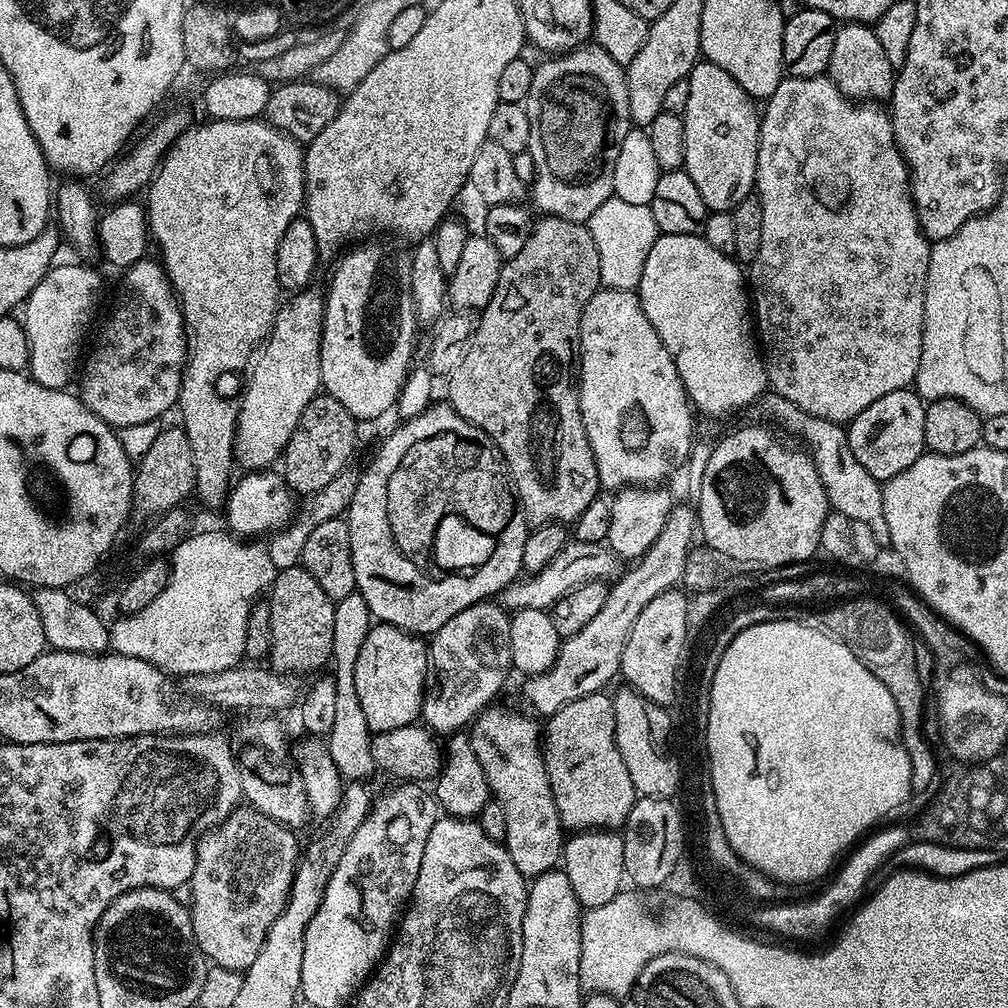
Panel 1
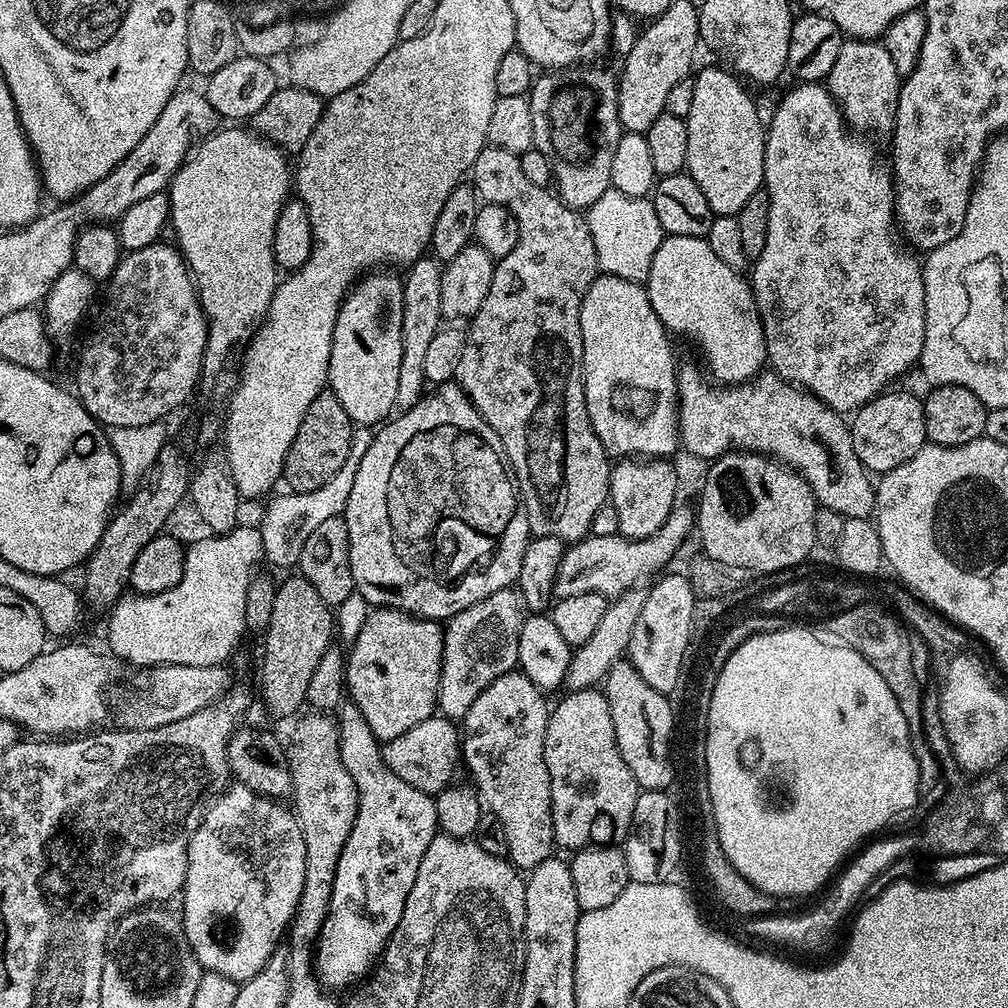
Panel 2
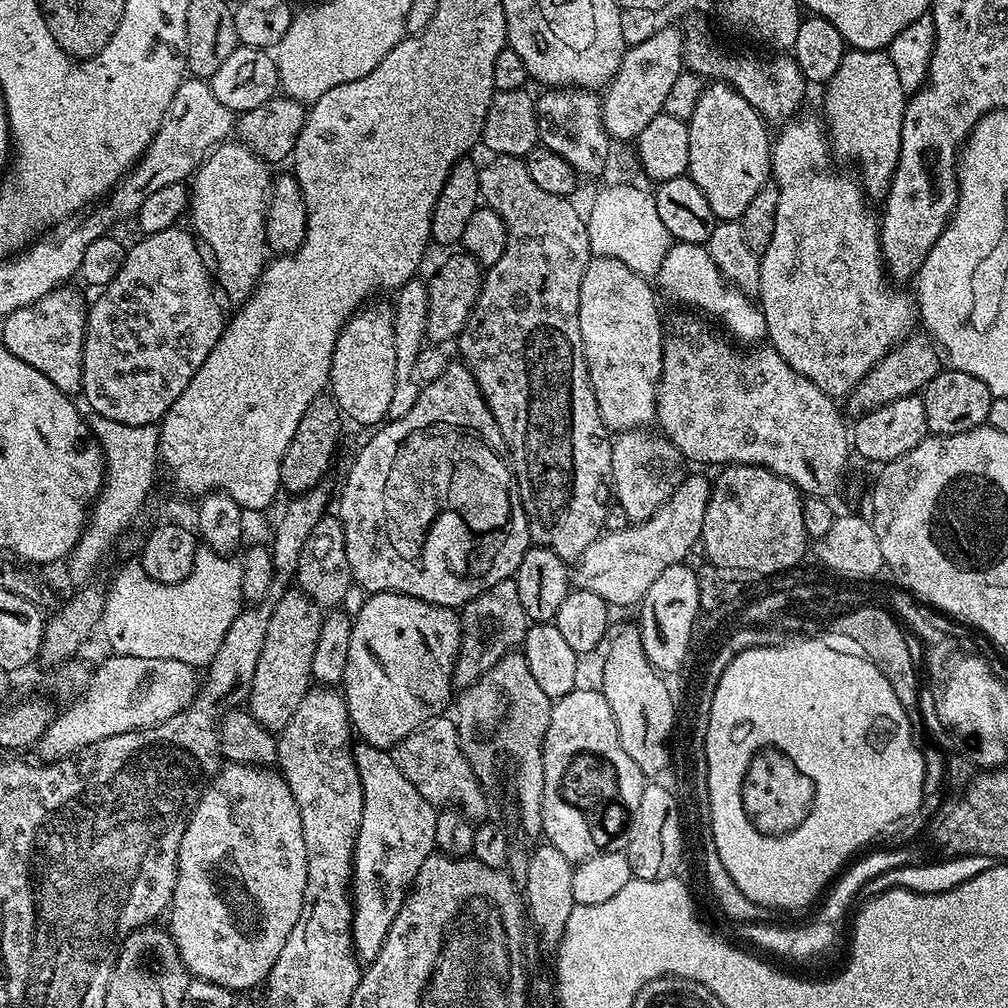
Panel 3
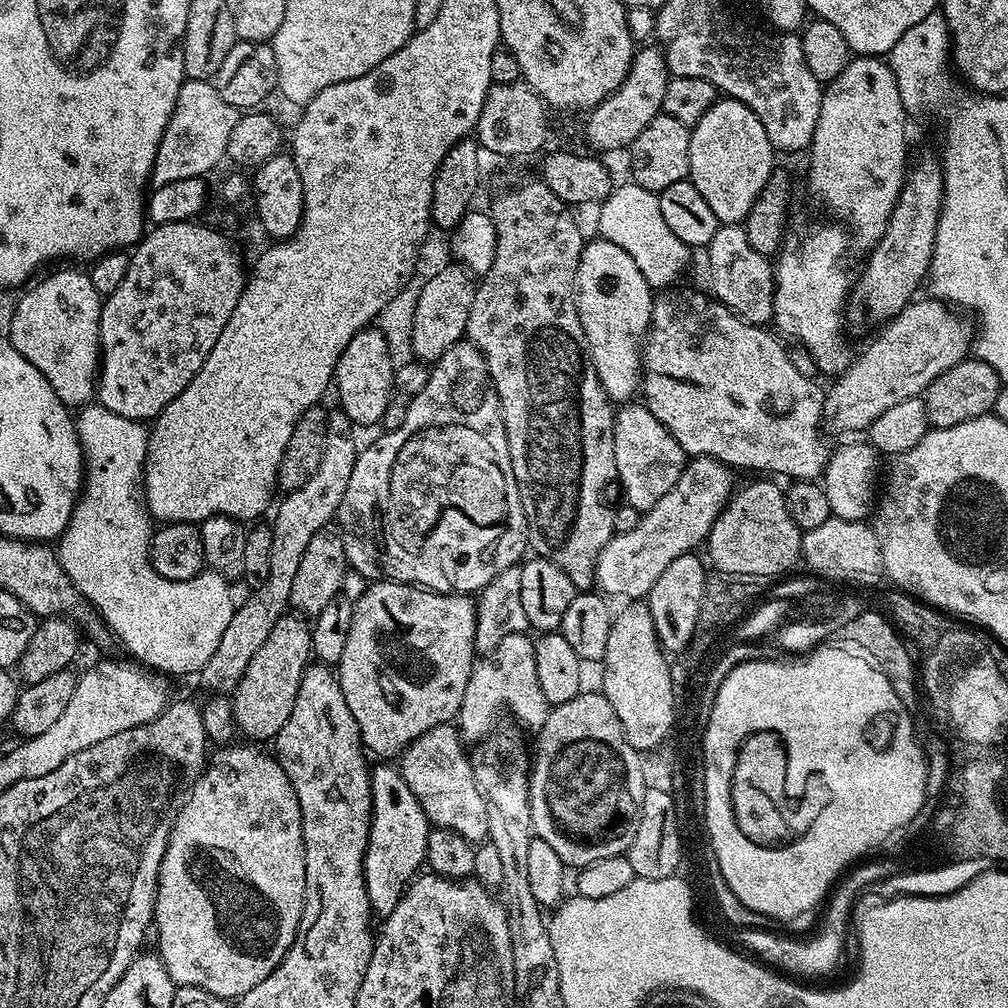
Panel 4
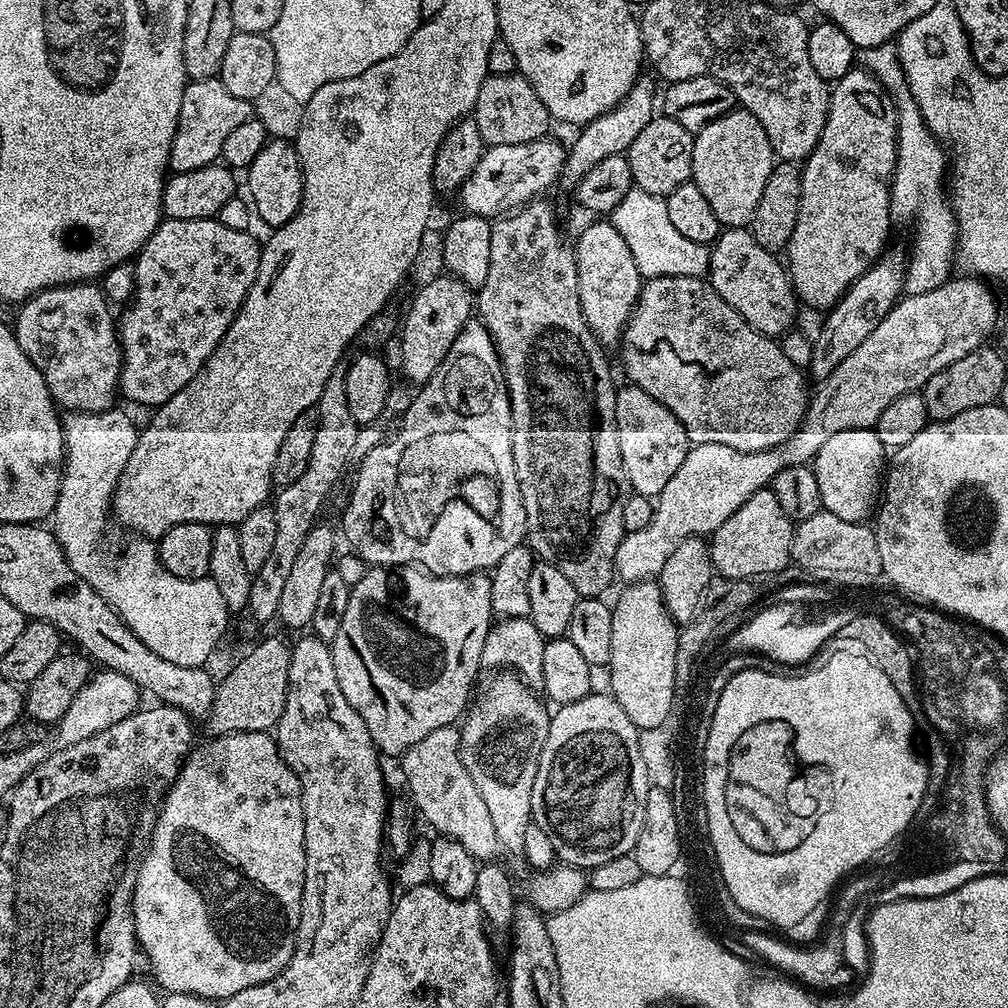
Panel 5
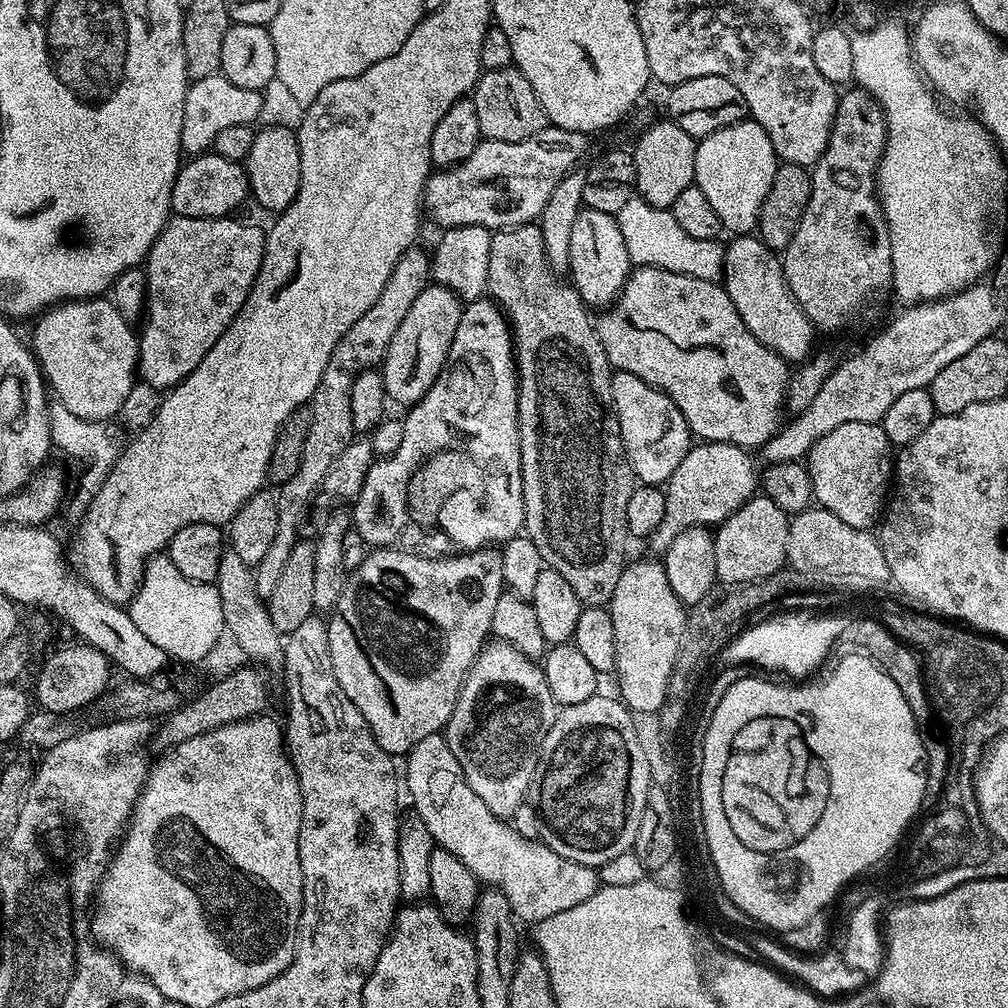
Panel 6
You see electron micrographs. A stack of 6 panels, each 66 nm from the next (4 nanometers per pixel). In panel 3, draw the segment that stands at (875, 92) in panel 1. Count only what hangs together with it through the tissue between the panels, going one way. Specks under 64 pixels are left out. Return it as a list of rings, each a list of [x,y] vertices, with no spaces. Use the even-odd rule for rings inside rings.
[[[853,48],[845,51],[842,62],[838,62],[838,70],[834,70],[834,78],[823,85],[824,113],[822,119],[833,157],[849,160],[860,167],[858,183],[869,201],[880,202],[888,195],[894,170],[898,166],[898,154],[902,146],[902,118],[906,93],[898,74],[894,70],[894,62],[890,62],[887,51],[862,50]]]

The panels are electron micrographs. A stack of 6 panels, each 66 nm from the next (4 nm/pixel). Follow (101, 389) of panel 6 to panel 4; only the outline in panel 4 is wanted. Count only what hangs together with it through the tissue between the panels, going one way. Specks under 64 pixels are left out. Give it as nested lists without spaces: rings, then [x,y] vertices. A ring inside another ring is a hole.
[[[76,266],[61,268],[64,268],[61,272],[52,272],[45,280],[37,279],[35,281],[37,284],[17,302],[16,309],[12,312],[12,321],[9,322],[8,329],[6,329],[6,335],[8,341],[14,346],[14,350],[18,350],[18,354],[22,354],[22,358],[26,358],[26,362],[30,362],[30,366],[37,368],[46,378],[46,382],[50,382],[50,386],[54,386],[54,394],[58,394],[60,401],[68,405],[69,409],[76,410],[89,403],[93,399],[96,390],[96,378],[100,367],[100,305],[102,297],[98,290],[94,290],[94,282],[90,282],[87,271],[82,270],[82,272],[79,272],[76,269],[79,267]]]

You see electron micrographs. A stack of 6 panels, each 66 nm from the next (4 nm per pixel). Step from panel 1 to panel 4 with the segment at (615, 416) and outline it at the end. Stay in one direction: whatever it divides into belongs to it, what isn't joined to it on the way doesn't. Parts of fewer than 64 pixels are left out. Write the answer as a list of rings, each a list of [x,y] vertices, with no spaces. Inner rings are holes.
[[[595,239],[585,243],[578,262],[576,312],[582,322],[588,357],[609,400],[628,402],[642,384],[642,338],[647,336],[652,323],[654,290],[622,246]]]

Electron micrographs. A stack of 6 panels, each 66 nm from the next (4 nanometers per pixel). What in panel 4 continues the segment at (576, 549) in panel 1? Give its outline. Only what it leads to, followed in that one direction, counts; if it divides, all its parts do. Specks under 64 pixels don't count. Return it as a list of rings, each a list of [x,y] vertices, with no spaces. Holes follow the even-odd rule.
[[[709,456],[689,459],[678,482],[674,482],[674,486],[670,486],[670,490],[666,490],[666,494],[662,494],[662,498],[658,498],[658,502],[654,502],[654,506],[641,515],[638,526],[634,526],[634,530],[617,532],[610,542],[606,542],[602,554],[598,554],[595,587],[609,597],[625,596],[623,599],[628,602],[636,602],[647,597],[654,582],[658,582],[658,577],[662,575],[662,570],[666,570],[666,566],[670,566],[674,558],[696,550],[699,544],[701,547],[707,541],[714,522],[727,508],[728,501],[732,498],[734,491],[732,475],[733,469],[720,460]]]

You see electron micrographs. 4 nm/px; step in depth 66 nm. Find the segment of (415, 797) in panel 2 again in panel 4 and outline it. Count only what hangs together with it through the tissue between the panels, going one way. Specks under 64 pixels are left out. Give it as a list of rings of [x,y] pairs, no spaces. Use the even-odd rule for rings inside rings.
[[[388,762],[377,764],[380,765],[371,769],[372,821],[364,855],[364,881],[373,913],[383,918],[398,906],[408,885],[421,871],[430,825],[426,810],[422,810],[422,802],[418,802],[418,798],[414,798],[414,790],[406,786],[406,778],[402,778],[399,767],[392,765],[391,768]]]

